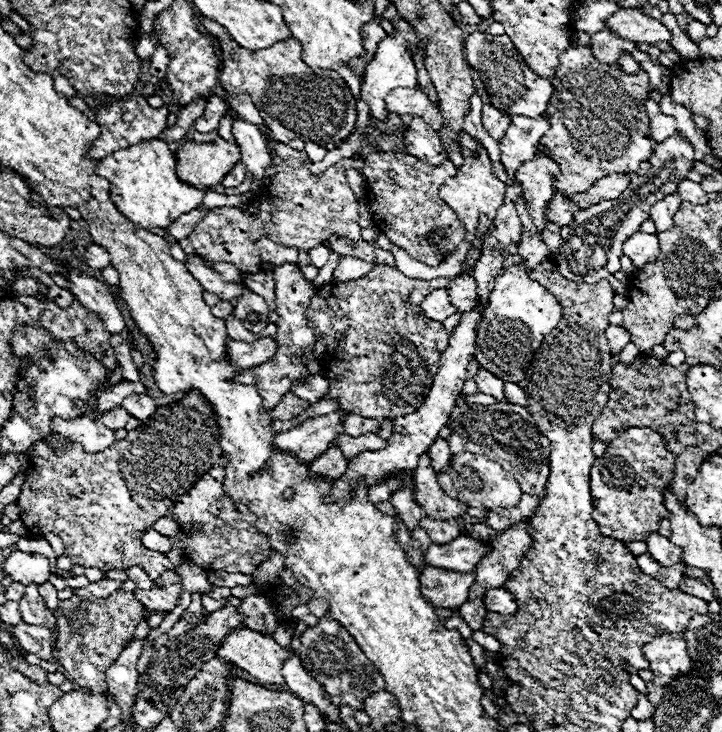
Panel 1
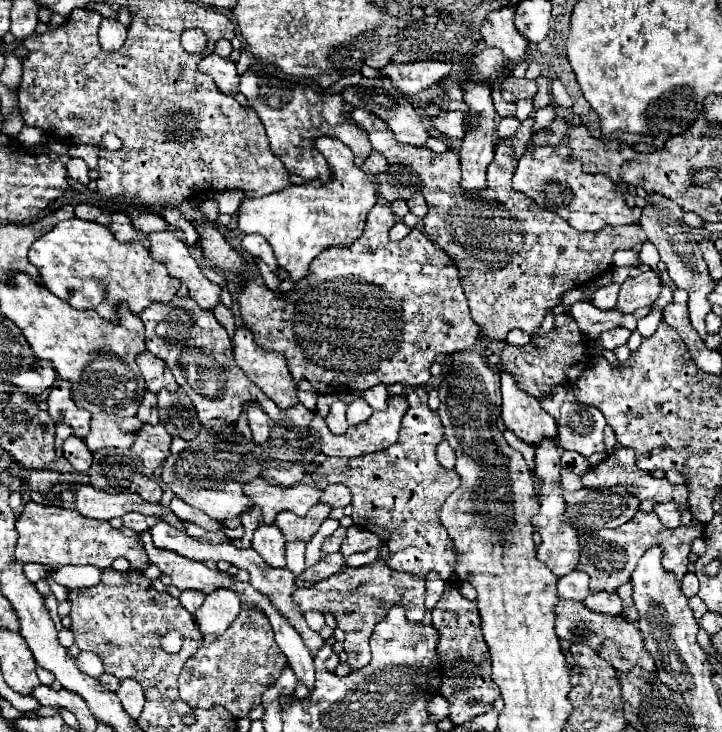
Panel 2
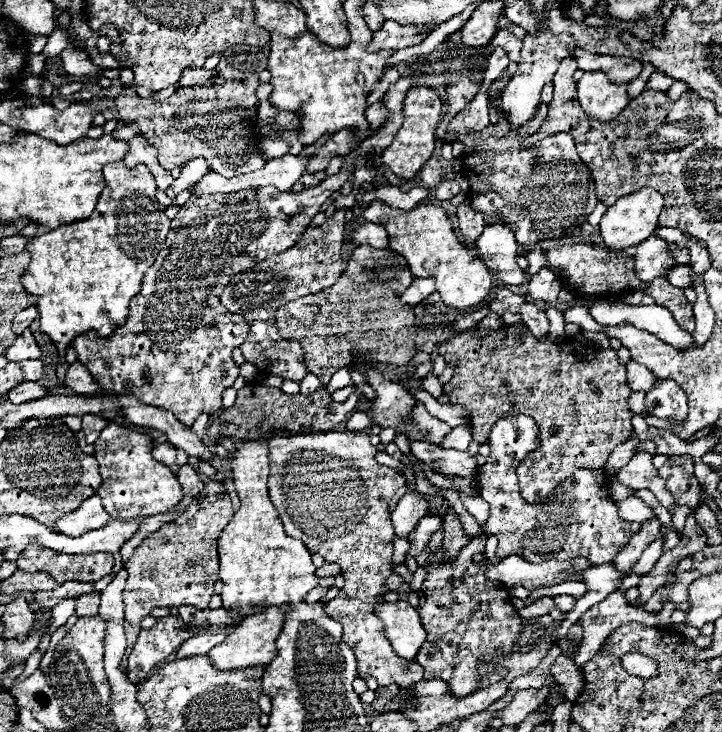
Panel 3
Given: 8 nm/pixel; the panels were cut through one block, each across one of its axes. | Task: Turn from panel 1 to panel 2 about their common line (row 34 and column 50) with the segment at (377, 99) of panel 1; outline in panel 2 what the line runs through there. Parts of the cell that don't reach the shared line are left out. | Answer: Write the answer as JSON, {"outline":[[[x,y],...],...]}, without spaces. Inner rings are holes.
{"outline":[[[56,378],[54,384],[50,386],[50,396],[48,396],[48,414],[56,422],[66,422],[74,428],[74,434],[78,438],[84,438],[90,428],[90,412],[78,408],[70,396],[72,384]]]}

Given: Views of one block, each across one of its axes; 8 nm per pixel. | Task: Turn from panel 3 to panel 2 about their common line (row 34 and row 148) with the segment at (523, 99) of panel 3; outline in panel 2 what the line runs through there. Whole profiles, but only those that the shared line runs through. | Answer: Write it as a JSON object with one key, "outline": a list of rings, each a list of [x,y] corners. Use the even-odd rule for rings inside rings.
{"outline":[[[529,142],[526,152],[518,160],[518,168],[512,178],[512,188],[526,194],[538,206],[556,212],[572,228],[580,232],[596,232],[604,226],[638,224],[640,208],[630,208],[626,196],[616,188],[604,174],[584,174],[578,160],[570,160],[570,149],[561,145],[556,152],[550,146],[532,146]]]}

